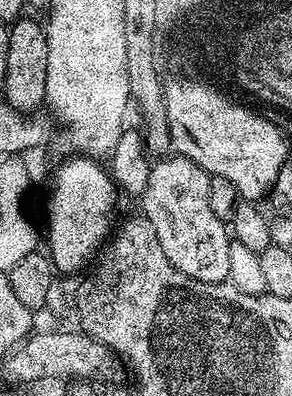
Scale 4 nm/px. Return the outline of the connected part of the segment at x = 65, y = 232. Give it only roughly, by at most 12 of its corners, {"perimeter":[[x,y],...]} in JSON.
{"perimeter":[[69,157],[48,194],[53,271],[113,227],[118,187],[99,161]]}

